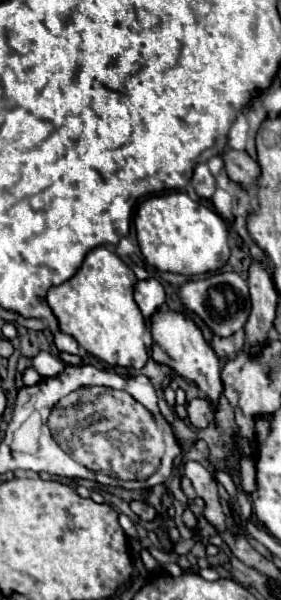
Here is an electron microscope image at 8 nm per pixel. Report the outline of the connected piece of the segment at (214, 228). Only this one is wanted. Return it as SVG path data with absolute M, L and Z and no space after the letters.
M168 192L146 198L134 216L138 246L148 264L162 272L196 276L220 270L228 256L228 228L220 214L194 202L186 192Z

